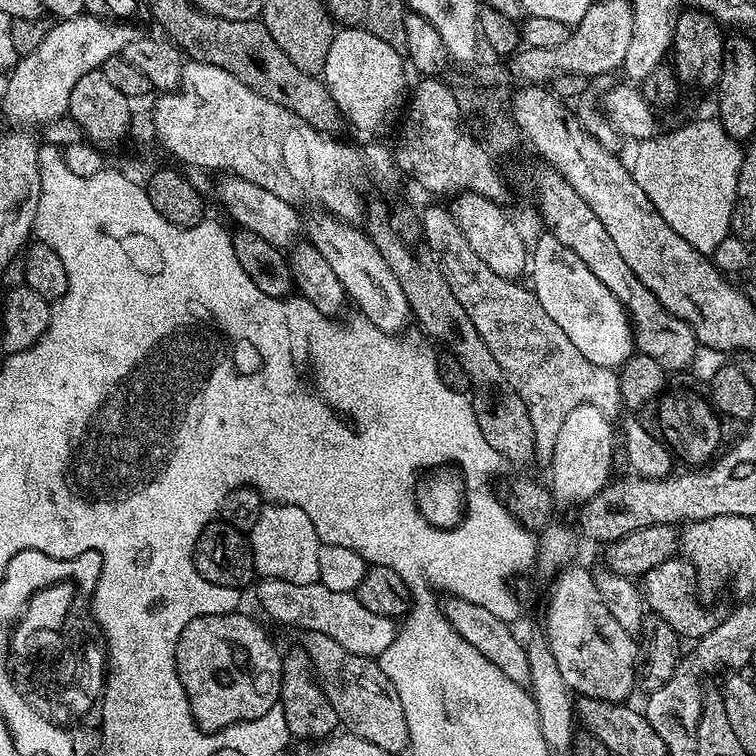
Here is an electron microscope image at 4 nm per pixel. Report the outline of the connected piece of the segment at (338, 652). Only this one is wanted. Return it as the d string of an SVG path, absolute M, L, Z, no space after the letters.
M309 632L302 640L302 646L308 652L312 663L312 675L316 677L316 683L320 685L322 694L330 698L330 706L334 706L334 714L338 714L341 725L347 731L353 732L358 738L366 738L374 742L374 746L382 746L390 754L396 754L409 747L408 731L406 730L406 718L402 714L402 702L398 702L398 690L390 683L390 678L382 674L382 666L379 659L351 653L350 650L334 642L324 634Z

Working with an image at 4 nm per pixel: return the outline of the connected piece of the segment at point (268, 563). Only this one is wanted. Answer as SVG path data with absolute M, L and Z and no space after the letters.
M265 503L250 533L252 557L261 577L284 582L314 583L318 581L318 550L321 543L314 530L314 522L293 504Z

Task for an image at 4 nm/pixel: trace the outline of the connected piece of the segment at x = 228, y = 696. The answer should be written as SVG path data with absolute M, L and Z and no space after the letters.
M243 611L227 612L224 616L199 616L182 630L178 641L178 669L182 690L190 702L194 722L203 732L219 732L232 724L257 720L273 708L280 699L282 686L281 649L276 649L268 632L256 620L243 616Z

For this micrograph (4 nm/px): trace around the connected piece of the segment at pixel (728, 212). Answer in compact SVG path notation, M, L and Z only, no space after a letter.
M698 118L698 130L702 132L702 138L696 138L696 128L691 122L686 122L686 142L670 148L664 152L656 152L656 144L652 139L643 141L636 152L636 157L630 160L633 167L650 166L656 172L656 192L655 188L649 191L650 202L662 214L662 218L675 230L690 246L697 248L705 254L712 254L715 247L728 235L732 226L732 207L736 201L736 191L738 190L738 170L742 159L742 148L737 141L726 134L726 130L720 125L719 119Z

